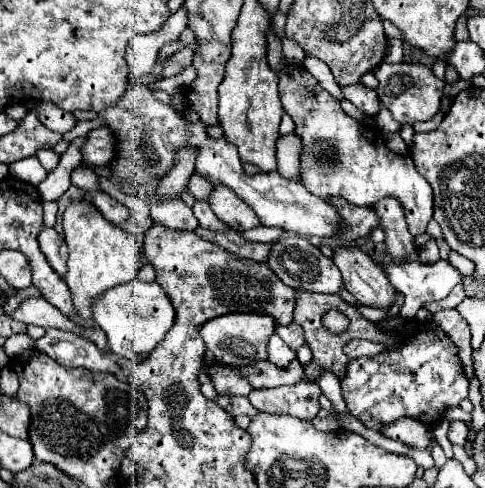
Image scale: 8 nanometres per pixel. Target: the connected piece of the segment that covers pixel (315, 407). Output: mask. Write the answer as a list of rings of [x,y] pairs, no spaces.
[[[295,383],[295,385],[283,385],[273,389],[253,389],[249,395],[249,401],[255,409],[271,415],[291,415],[297,419],[311,421],[317,417],[321,405],[319,405],[319,385],[317,383]]]

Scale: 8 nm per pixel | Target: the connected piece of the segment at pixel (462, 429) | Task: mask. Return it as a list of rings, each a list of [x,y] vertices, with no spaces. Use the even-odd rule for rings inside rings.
[[[451,421],[449,425],[449,441],[455,445],[463,445],[469,435],[469,427],[463,421]]]

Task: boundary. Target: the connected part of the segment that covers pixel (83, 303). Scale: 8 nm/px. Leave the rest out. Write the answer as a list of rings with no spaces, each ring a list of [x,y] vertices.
[[[71,201],[63,215],[63,229],[65,229],[65,243],[69,247],[69,259],[67,259],[67,273],[63,281],[67,283],[75,315],[69,317],[75,325],[83,329],[93,329],[93,303],[103,295],[107,289],[113,289],[117,285],[123,285],[135,275],[142,266],[141,250],[131,233],[119,229],[117,225],[109,223],[91,203],[87,201]]]

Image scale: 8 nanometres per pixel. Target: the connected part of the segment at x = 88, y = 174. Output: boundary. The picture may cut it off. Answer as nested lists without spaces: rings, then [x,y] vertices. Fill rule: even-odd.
[[[75,167],[73,171],[71,171],[71,183],[75,185],[75,187],[81,187],[83,191],[99,191],[99,185],[97,185],[97,175],[95,175],[95,171],[91,169],[91,167]]]

